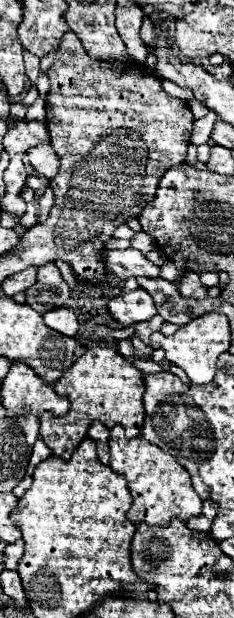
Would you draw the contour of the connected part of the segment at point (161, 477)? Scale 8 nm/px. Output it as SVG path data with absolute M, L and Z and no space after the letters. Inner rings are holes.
M113 427L109 437L109 453L111 453L109 467L125 475L129 483L129 491L133 497L131 509L127 511L129 521L149 523L149 525L167 525L171 517L179 517L181 521L187 521L189 517L201 513L203 501L193 491L189 473L175 461L175 457L171 457L169 453L163 453L157 445L143 441L141 437L127 441L123 427Z

